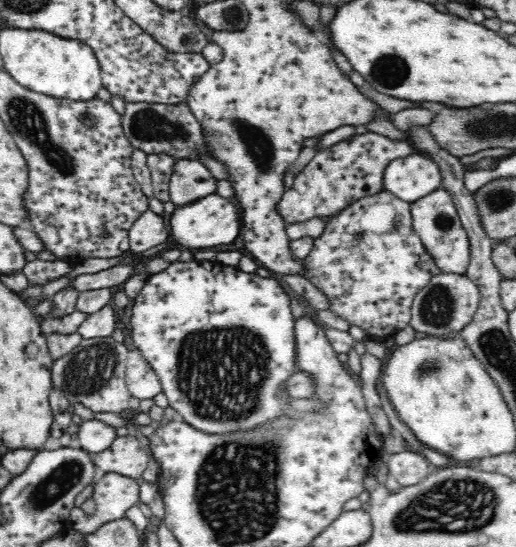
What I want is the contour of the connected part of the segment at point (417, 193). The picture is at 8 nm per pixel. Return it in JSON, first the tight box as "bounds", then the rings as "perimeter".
{"bounds":[385,153,443,203],"perimeter":[[[423,153],[399,157],[385,171],[385,189],[406,203],[414,203],[443,186],[441,166]]]}

